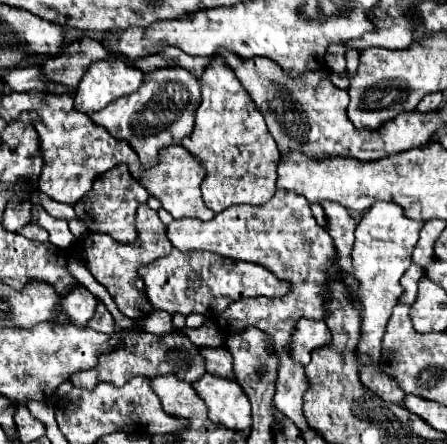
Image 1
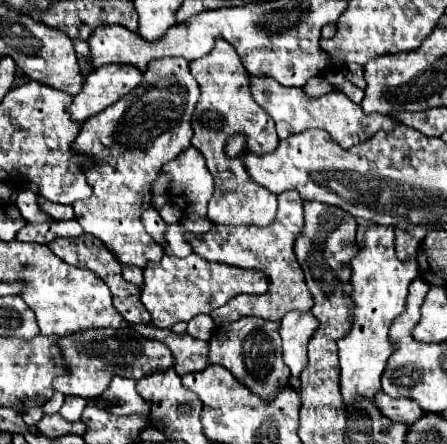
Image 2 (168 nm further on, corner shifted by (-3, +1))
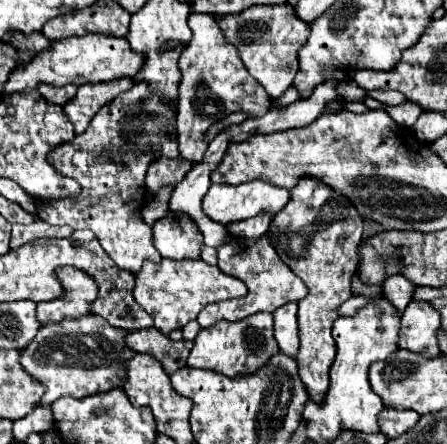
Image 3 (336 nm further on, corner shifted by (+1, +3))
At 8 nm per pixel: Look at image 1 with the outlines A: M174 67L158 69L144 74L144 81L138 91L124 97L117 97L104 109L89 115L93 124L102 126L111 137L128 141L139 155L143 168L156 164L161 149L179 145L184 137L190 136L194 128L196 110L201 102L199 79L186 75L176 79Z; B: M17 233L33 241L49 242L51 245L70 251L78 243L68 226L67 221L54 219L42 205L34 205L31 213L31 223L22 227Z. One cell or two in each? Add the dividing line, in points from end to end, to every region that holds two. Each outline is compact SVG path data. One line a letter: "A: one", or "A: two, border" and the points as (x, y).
A: one
B: two, border (31, 223), (41, 227), (48, 234), (49, 241)

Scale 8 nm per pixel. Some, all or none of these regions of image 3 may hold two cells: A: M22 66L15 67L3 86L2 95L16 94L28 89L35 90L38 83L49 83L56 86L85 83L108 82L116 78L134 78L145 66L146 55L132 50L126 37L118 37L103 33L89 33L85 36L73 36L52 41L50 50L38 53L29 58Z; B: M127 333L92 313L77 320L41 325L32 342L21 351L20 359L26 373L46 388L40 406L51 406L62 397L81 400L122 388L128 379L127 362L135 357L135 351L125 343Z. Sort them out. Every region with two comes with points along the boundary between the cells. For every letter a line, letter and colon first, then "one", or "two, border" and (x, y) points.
A: one
B: one

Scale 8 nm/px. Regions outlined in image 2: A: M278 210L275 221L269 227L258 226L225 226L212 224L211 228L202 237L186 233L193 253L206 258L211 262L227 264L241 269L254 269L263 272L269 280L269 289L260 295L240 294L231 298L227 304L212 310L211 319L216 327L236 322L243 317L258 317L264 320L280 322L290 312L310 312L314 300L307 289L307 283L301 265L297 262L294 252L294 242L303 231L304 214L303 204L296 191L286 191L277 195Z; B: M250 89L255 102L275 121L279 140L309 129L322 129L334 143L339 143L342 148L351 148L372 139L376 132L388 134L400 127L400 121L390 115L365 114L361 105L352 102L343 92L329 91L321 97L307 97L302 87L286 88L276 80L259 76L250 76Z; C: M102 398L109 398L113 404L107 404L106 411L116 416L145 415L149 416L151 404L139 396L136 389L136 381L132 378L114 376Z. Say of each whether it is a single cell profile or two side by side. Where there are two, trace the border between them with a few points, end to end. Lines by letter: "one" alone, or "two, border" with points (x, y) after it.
A: one
B: one
C: one

